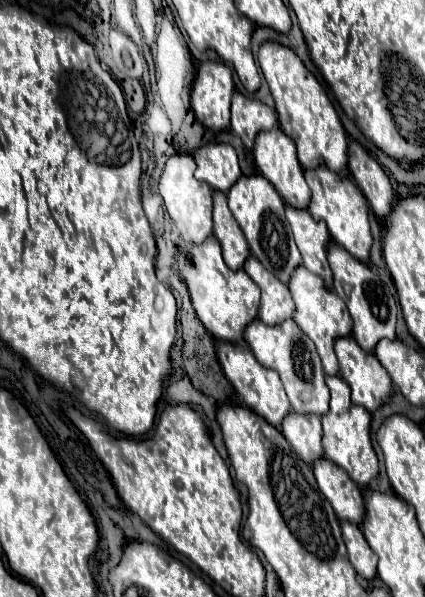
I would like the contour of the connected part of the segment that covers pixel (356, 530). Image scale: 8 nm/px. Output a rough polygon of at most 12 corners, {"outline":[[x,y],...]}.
{"outline":[[341,522],[347,556],[367,580],[377,576],[377,558],[361,528]]}

